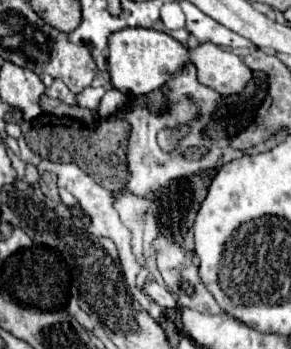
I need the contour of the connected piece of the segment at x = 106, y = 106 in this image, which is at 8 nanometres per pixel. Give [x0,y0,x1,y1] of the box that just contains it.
[97,88,127,118]

